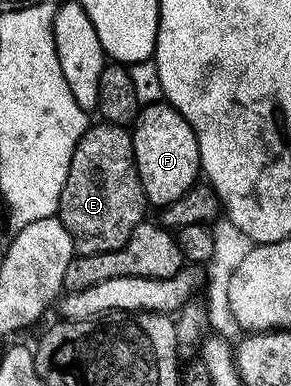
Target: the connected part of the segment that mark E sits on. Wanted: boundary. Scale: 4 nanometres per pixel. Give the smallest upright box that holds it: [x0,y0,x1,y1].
[57,124,147,256]

